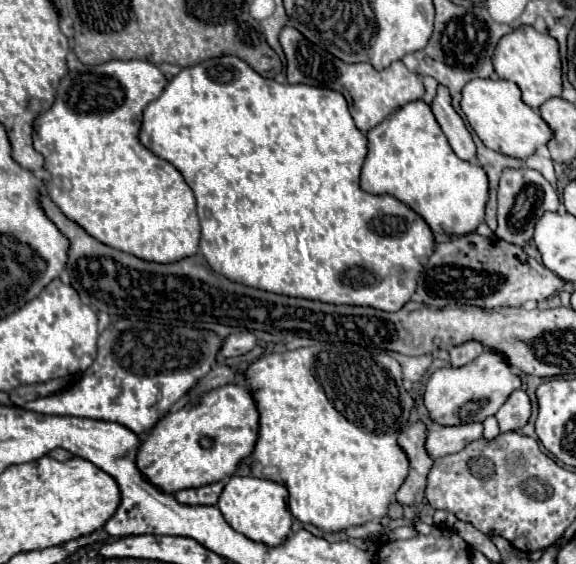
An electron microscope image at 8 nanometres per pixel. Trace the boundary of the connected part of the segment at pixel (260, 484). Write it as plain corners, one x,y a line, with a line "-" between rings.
232,475
218,499
218,509
236,531
244,533
254,541
262,541
266,545
278,545
282,543
282,539
290,535
292,513
288,507
288,491
284,485
274,483
270,479

